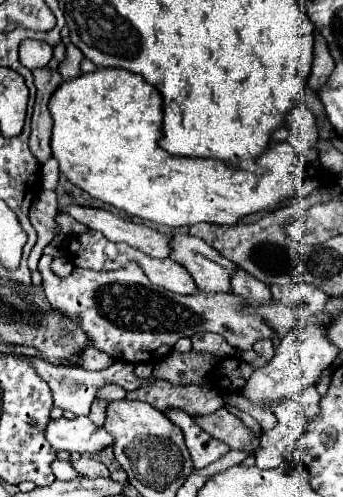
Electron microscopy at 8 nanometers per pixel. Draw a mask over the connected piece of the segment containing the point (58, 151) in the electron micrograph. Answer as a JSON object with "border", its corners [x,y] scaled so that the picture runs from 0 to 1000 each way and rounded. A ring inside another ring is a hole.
{"border":[[[289,137],[265,149],[236,149],[224,161],[184,165],[143,201],[155,233],[155,314],[172,326],[172,342],[213,362],[236,382],[271,398],[324,410],[376,435],[481,451],[499,459],[563,455],[574,447],[609,447],[638,455],[685,455],[703,439],[749,427],[796,427],[819,406],[866,398],[889,358],[889,338],[866,302],[843,286],[784,286],[773,306],[749,318],[755,338],[778,338],[773,350],[738,350],[726,342],[673,338],[650,322],[621,318],[539,318],[504,314],[464,294],[475,278],[475,193],[429,169],[405,149],[382,149],[347,137]]]}

